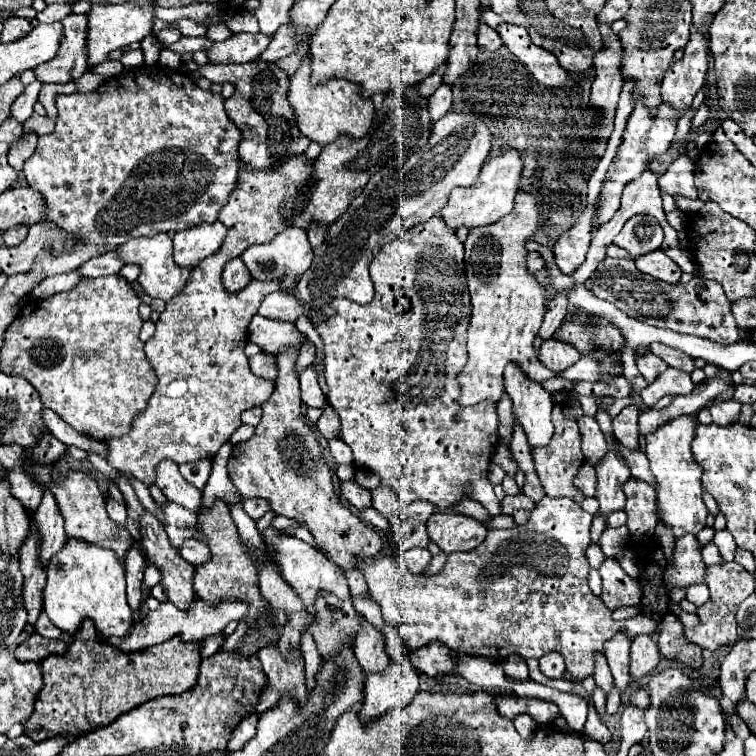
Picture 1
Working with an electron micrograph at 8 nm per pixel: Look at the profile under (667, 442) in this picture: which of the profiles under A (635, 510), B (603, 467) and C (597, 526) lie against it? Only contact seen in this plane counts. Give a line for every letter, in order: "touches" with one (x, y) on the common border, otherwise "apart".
A: touches (655, 504)
B: apart
C: apart

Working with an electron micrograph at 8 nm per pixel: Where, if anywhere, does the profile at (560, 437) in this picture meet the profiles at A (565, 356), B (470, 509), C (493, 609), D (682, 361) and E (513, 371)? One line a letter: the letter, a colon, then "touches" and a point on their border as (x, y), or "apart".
A: apart
B: apart
C: touches (564, 497)
D: apart
E: touches (553, 429)

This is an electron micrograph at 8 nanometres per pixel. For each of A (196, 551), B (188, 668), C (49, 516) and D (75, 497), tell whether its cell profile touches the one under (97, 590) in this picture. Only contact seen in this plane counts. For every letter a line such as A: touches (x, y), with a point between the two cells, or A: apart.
A: apart
B: touches (94, 627)
C: touches (57, 550)
D: touches (98, 546)

